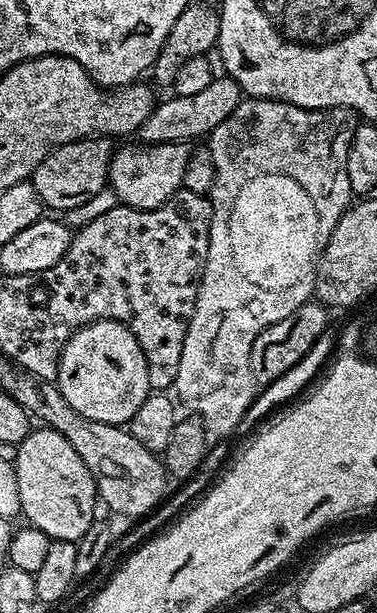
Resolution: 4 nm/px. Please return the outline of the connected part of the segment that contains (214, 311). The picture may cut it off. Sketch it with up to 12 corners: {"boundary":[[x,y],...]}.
{"boundary":[[242,98],[207,136],[176,398],[234,434],[251,345],[314,298],[350,107]]}

